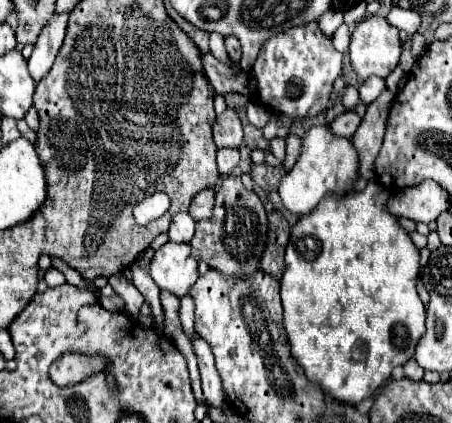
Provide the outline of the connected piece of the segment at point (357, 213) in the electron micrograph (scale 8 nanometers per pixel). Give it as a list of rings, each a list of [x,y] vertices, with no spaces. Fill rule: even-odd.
[[[371,177],[363,191],[349,191],[345,195],[327,195],[311,213],[299,217],[299,221],[291,227],[291,237],[285,249],[285,271],[281,277],[281,303],[283,303],[283,327],[289,335],[293,357],[305,369],[309,381],[317,381],[327,393],[335,399],[345,403],[361,403],[369,395],[373,395],[391,375],[393,367],[407,363],[413,357],[417,339],[425,333],[425,307],[417,293],[417,273],[419,273],[419,249],[413,245],[409,233],[397,223],[397,217],[387,211],[389,193],[385,187]]]

